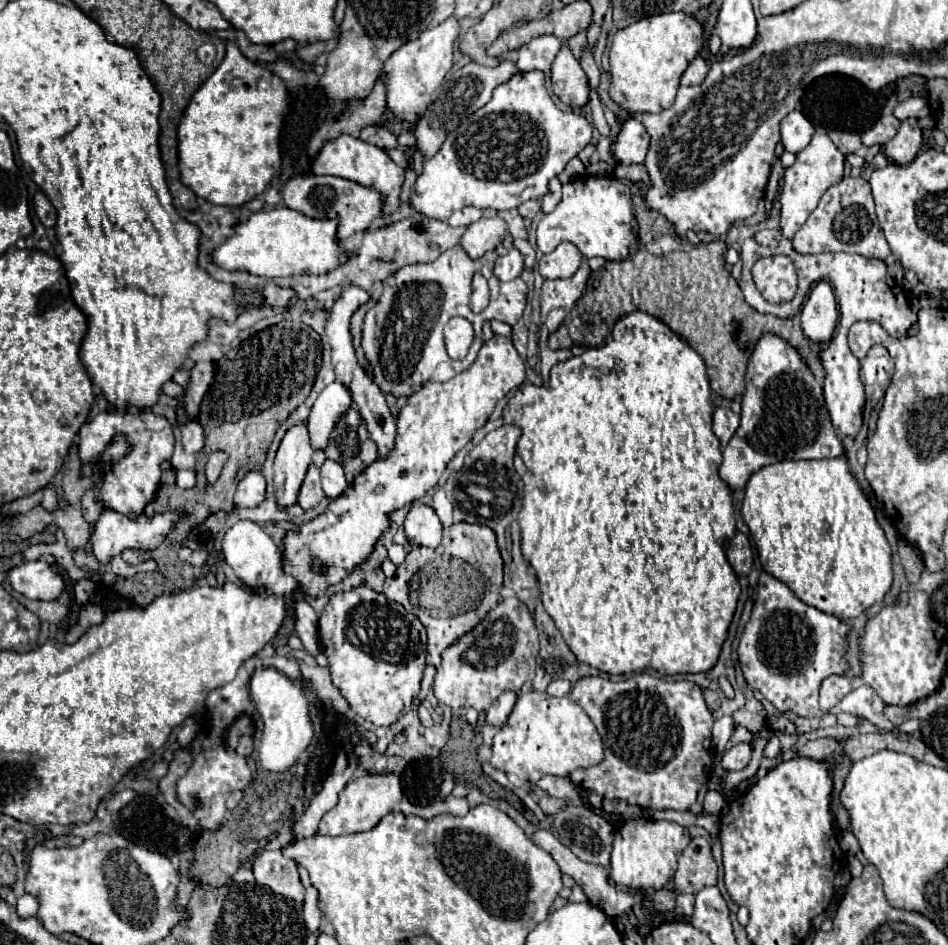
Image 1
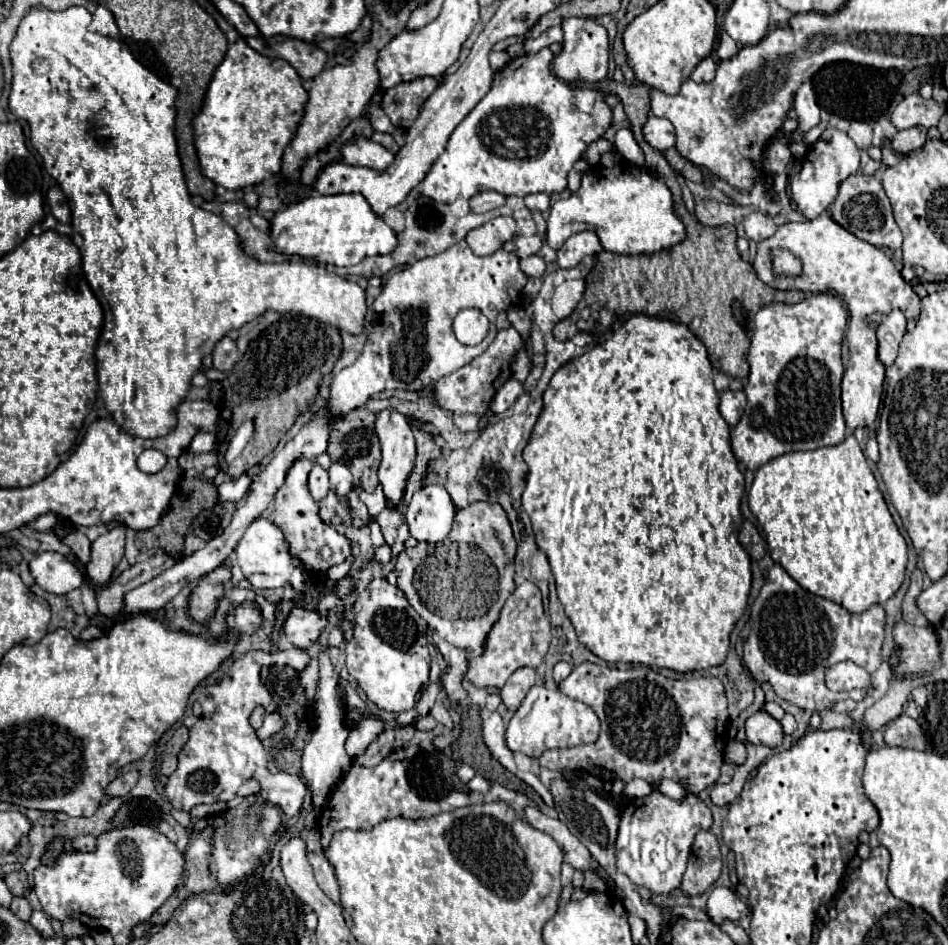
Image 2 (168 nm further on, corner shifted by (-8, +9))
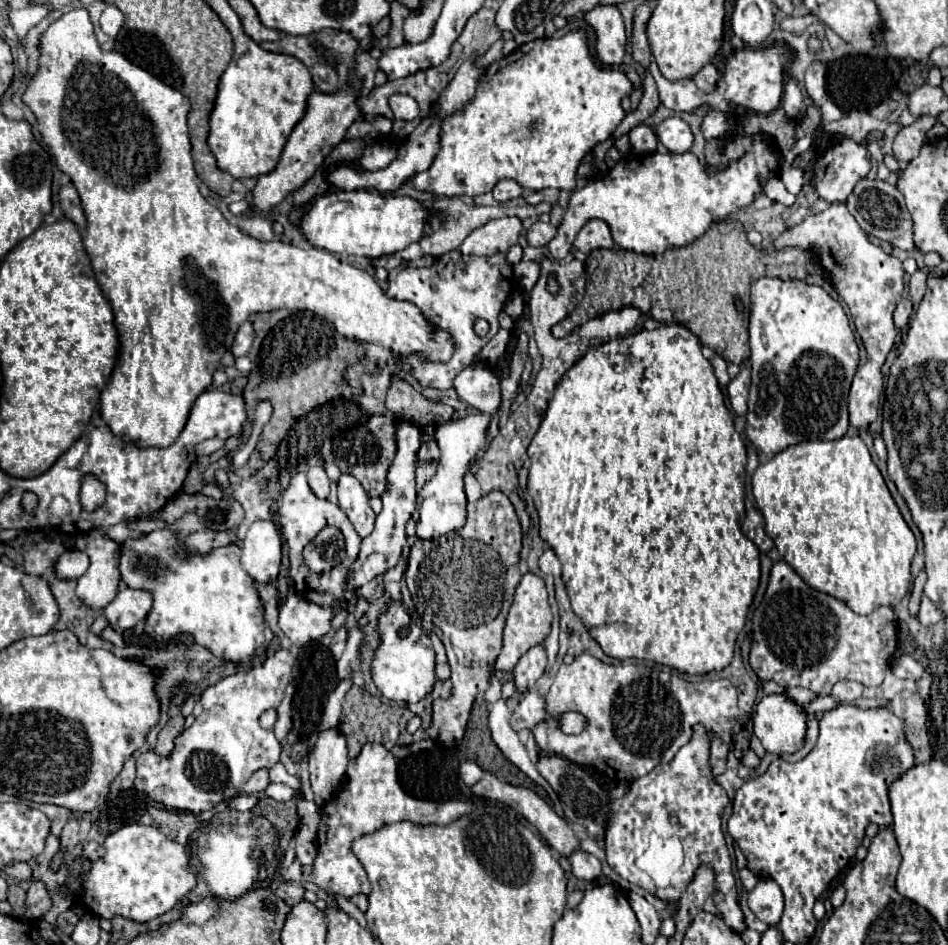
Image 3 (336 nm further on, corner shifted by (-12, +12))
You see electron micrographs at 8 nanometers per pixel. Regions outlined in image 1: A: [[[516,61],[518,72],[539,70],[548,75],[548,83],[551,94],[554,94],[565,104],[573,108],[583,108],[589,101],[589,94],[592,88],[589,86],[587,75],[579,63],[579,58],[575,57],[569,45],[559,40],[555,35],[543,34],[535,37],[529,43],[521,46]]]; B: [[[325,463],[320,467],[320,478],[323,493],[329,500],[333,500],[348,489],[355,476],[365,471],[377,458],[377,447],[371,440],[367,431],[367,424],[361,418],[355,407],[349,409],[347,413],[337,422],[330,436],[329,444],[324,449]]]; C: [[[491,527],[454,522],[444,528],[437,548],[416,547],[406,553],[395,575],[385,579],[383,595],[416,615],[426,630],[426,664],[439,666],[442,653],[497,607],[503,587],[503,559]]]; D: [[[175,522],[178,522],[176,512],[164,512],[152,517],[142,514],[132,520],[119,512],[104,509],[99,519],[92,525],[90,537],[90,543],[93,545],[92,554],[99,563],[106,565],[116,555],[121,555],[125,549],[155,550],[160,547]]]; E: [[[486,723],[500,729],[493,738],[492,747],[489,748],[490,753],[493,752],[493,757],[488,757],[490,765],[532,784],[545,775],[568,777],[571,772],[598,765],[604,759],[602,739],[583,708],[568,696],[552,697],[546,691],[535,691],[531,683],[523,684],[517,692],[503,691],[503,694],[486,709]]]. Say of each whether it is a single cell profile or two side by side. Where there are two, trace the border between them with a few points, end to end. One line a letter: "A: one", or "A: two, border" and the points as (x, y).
A: two, border (563, 41), (550, 65), (548, 75)
B: two, border (326, 460), (334, 460), (340, 465), (349, 484)
C: one
D: one
E: two, border (517, 692), (514, 705), (500, 728)

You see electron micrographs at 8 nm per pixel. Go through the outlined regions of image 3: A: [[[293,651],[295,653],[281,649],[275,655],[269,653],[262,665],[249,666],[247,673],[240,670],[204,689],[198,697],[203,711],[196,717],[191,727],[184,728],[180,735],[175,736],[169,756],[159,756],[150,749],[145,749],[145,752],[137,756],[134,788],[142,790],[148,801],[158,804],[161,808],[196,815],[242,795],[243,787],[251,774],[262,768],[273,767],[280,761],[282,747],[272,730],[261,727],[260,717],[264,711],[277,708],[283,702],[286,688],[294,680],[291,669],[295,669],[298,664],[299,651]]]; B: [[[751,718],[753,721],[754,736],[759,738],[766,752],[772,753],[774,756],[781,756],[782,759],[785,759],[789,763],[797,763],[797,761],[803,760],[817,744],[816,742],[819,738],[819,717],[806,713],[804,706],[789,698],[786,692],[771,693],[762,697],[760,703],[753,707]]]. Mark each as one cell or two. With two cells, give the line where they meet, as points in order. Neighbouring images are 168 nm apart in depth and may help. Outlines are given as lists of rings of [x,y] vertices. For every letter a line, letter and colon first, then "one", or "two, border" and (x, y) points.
A: one
B: two, border (810, 715), (807, 719), (806, 734), (802, 746), (794, 752), (786, 752), (781, 756)

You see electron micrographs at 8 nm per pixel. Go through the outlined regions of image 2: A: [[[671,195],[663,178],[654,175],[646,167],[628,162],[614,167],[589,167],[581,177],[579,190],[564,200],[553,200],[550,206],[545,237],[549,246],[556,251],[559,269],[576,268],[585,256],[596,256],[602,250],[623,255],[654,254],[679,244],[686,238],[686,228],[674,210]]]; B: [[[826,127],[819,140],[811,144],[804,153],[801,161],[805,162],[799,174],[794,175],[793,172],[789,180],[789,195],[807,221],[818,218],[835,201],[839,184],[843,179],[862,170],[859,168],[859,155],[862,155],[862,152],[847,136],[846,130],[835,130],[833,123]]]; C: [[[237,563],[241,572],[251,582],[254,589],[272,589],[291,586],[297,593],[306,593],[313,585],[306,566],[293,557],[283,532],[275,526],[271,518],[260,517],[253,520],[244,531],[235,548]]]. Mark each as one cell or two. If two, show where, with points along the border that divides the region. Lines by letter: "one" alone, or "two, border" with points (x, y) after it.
A: two, border (602, 249), (594, 232), (591, 229), (587, 229), (573, 233), (555, 250)
B: one
C: one

